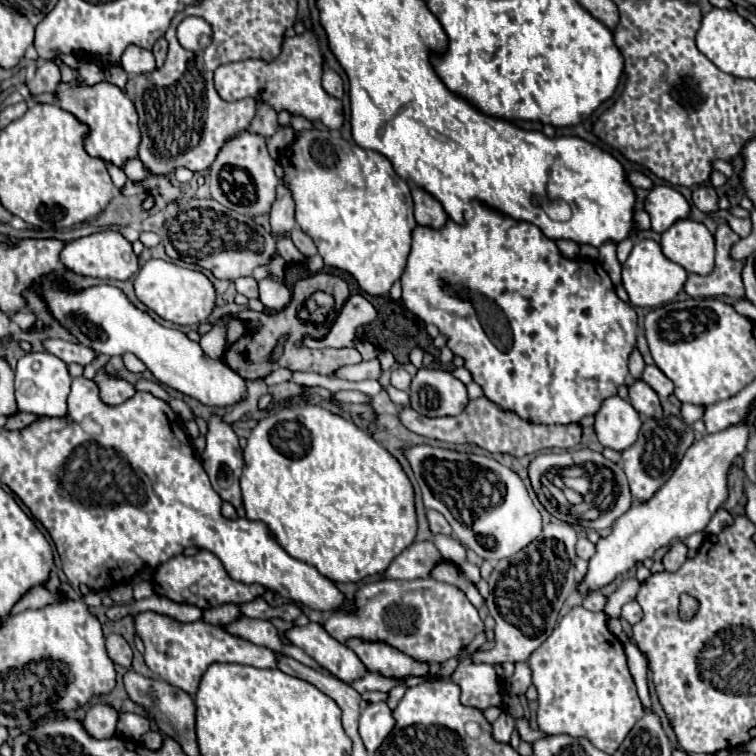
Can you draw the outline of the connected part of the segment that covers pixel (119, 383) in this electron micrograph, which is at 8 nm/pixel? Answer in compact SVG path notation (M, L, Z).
M97 372L95 376L95 382L101 390L101 400L109 406L119 406L123 402L127 402L131 396L135 396L135 386L121 380L121 378L113 378L105 372Z

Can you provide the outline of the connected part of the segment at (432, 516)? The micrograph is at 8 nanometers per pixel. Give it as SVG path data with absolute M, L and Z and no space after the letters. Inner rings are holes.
M427 510L427 520L429 520L429 530L433 534L445 534L445 536L451 534L451 526L437 510Z

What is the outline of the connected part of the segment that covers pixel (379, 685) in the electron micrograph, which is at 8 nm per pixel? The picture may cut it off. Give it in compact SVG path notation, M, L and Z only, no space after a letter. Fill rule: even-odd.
M367 672L361 680L355 680L353 682L353 688L363 694L363 692L369 692L369 690L381 690L381 692L389 692L393 686L397 684L405 684L405 686L417 686L419 682L423 682L423 678L407 678L407 680L395 680L395 678L383 678L379 674L373 674L373 672Z

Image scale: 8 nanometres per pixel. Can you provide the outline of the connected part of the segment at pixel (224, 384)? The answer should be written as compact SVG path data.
M55 272L43 276L33 286L47 300L51 314L83 346L107 356L123 356L125 352L133 352L159 384L179 390L205 406L225 408L241 402L247 396L245 380L235 370L225 366L221 360L209 358L201 346L191 342L183 332L157 324L147 312L135 308L119 288L101 284L73 294Z

